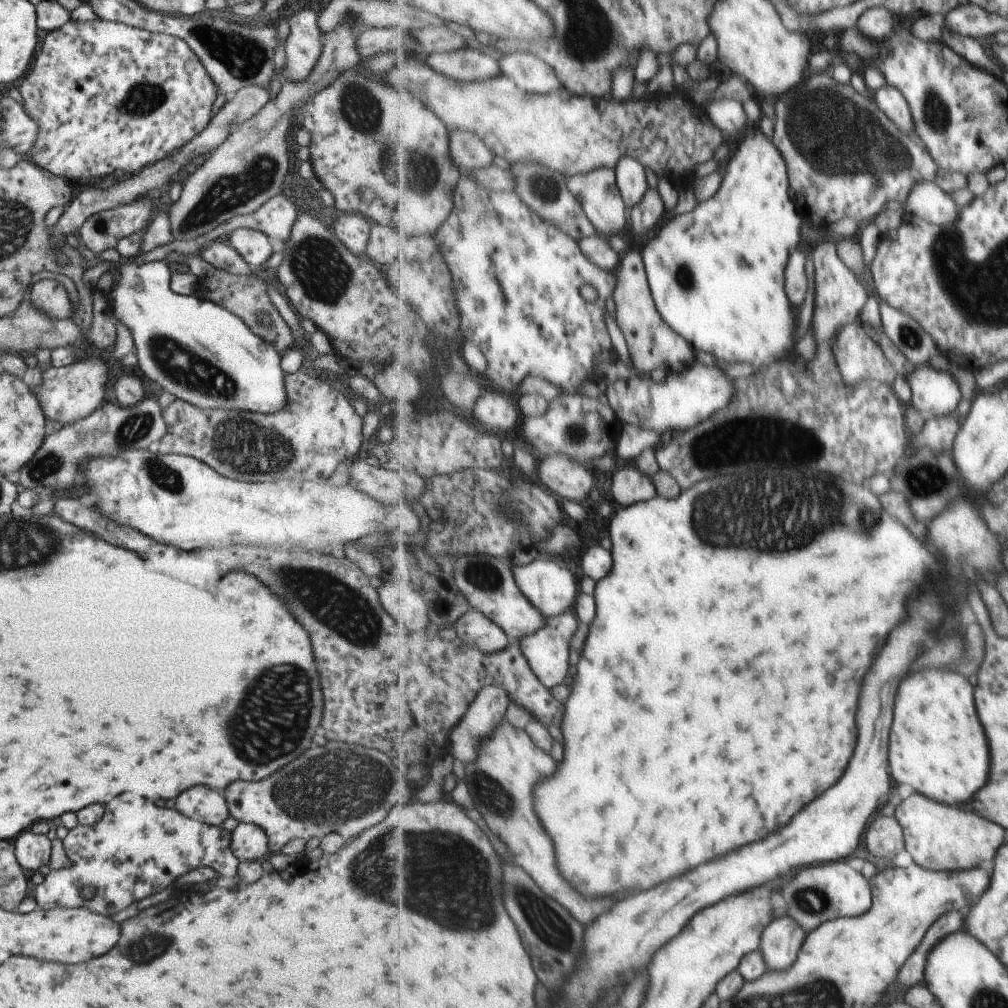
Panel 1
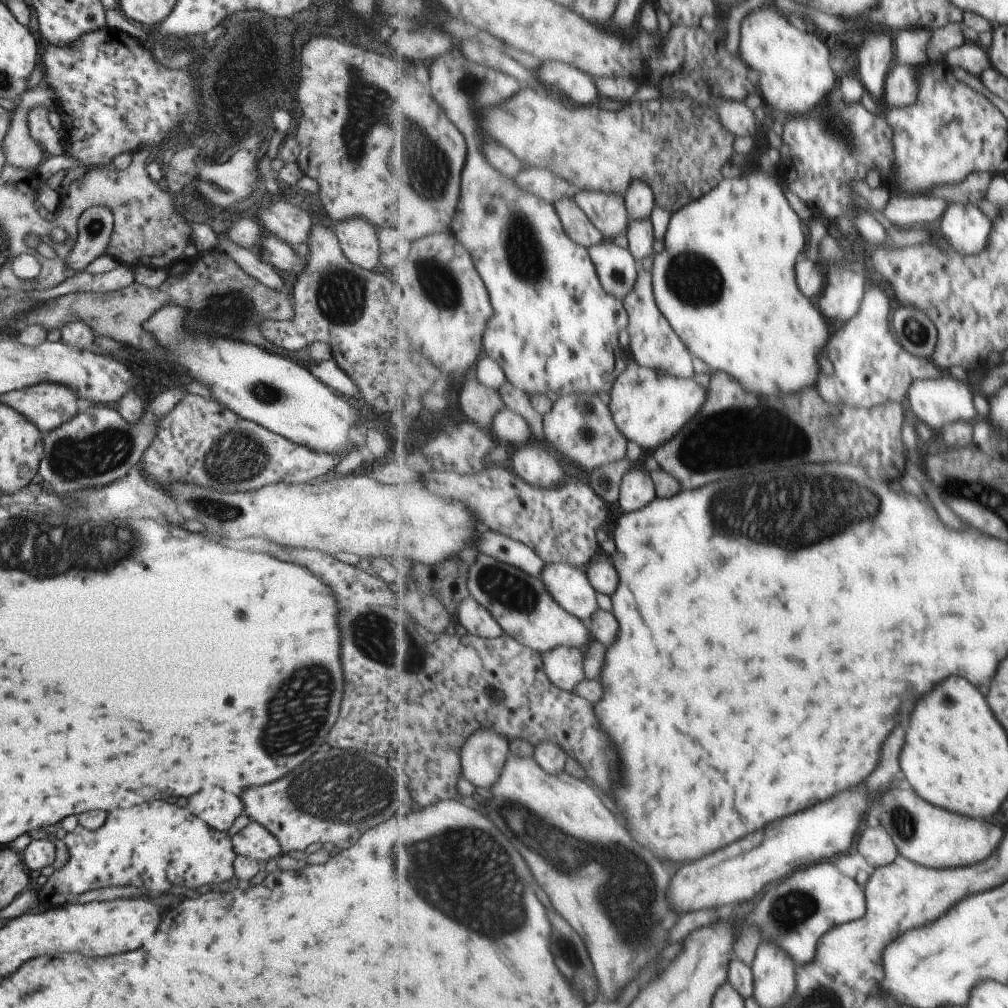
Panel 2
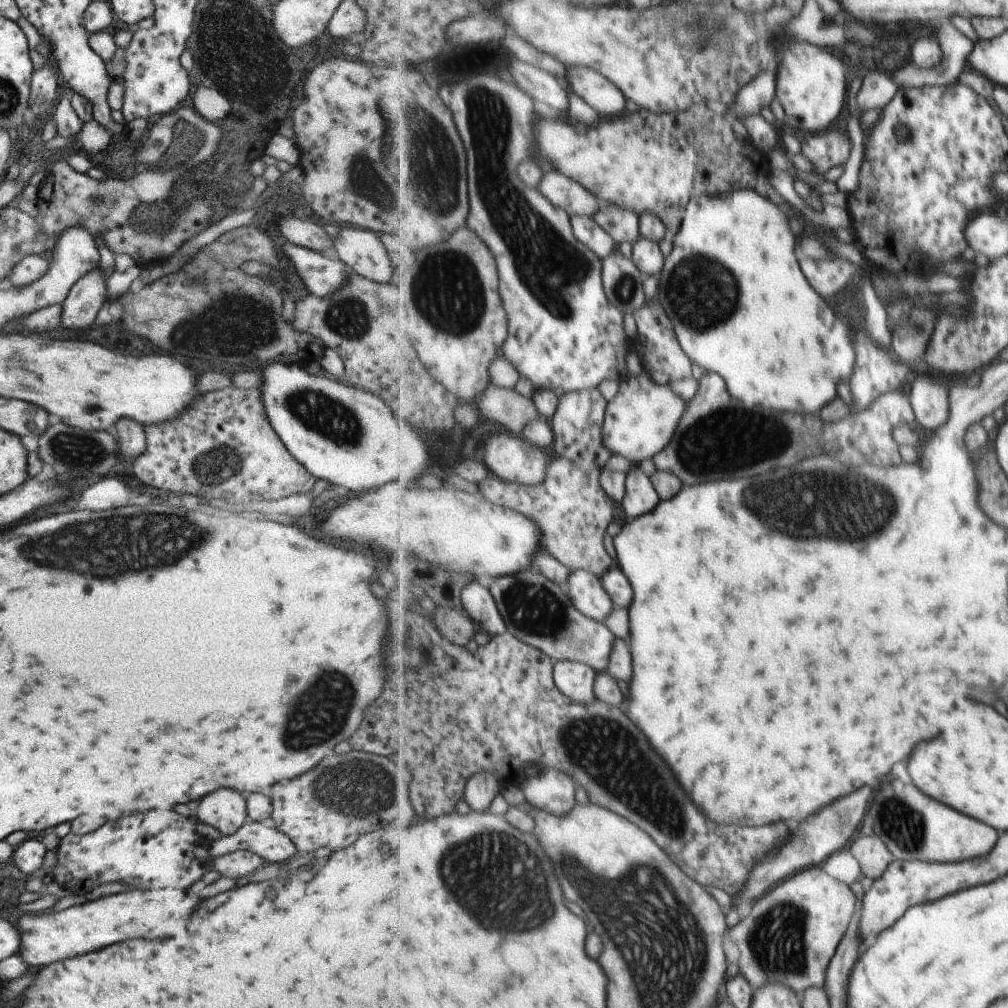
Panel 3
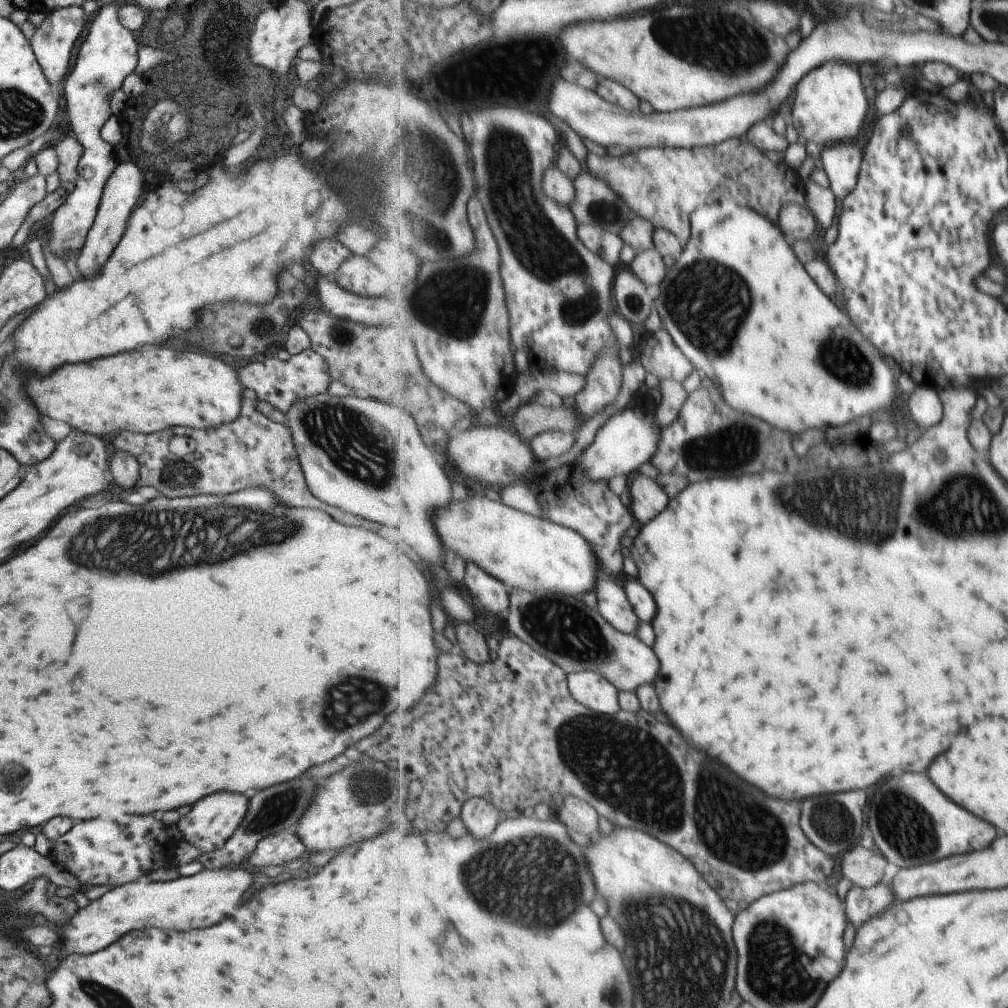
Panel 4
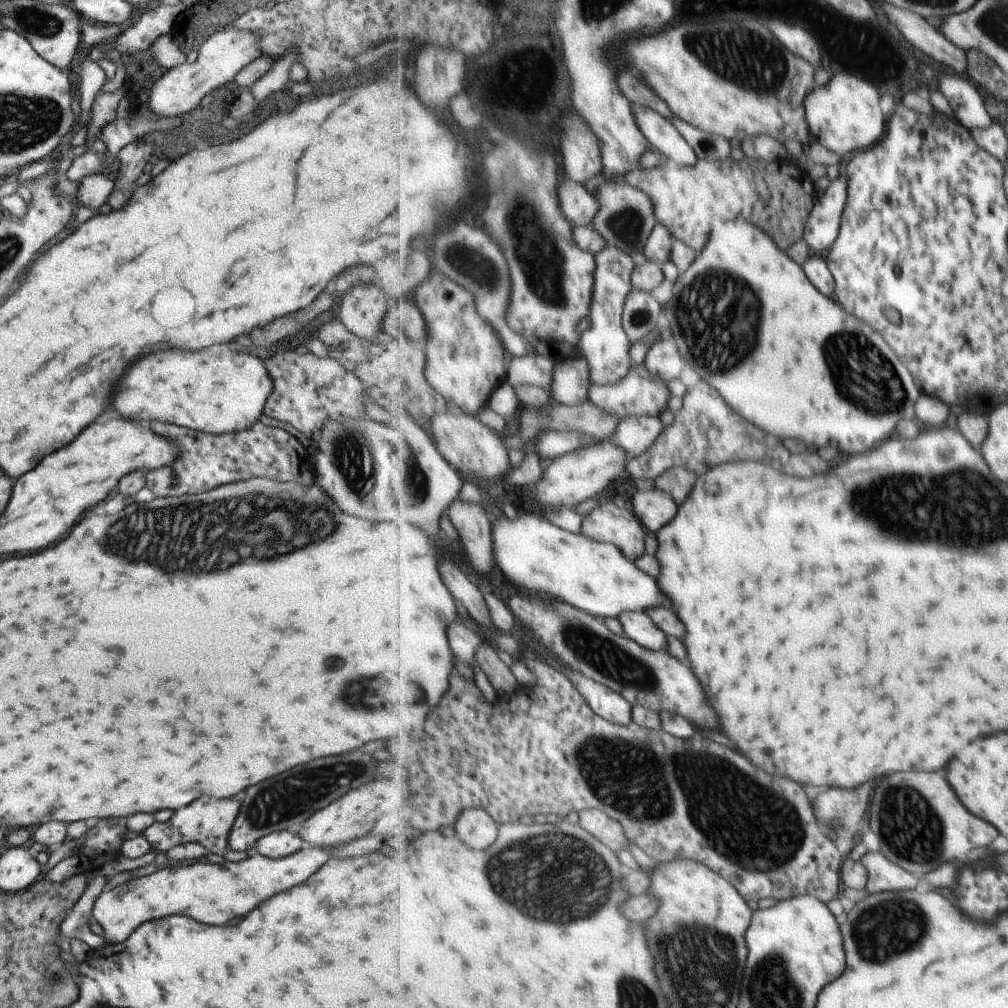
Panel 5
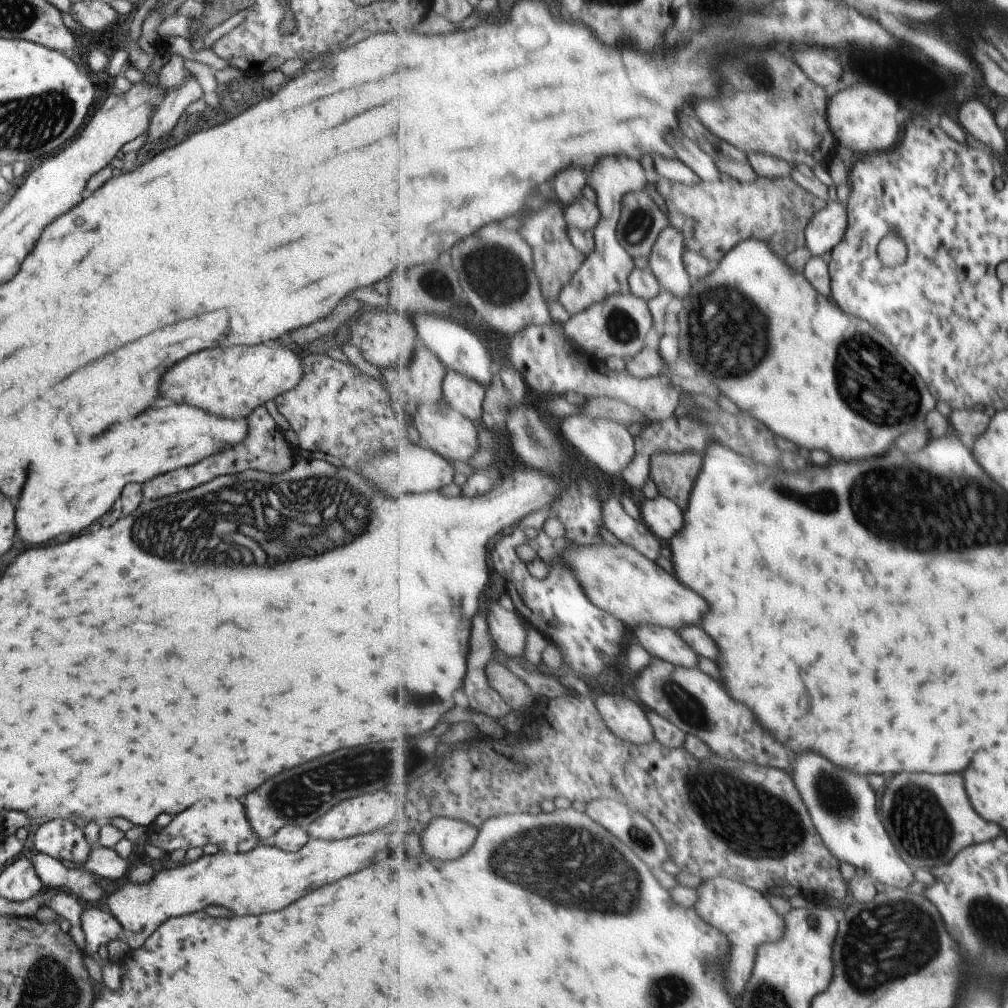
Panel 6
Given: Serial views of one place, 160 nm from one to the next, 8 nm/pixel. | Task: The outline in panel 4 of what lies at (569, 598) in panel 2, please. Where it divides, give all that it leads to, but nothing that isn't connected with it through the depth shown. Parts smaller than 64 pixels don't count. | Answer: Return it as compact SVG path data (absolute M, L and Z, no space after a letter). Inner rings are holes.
M603 577L598 582L598 589L595 594L597 610L615 628L636 636L640 618L634 611L622 582L611 577Z

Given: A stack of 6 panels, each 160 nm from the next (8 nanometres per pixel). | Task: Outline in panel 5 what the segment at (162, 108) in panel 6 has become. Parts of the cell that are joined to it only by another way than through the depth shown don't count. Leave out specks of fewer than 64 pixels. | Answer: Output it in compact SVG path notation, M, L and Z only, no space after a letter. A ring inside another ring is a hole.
M143 141L126 144L121 147L115 159L118 160L119 172L115 178L115 188L109 194L109 208L119 210L125 206L125 202L131 196L131 186L135 184L137 176L143 172L145 162L149 160L151 144L145 144Z

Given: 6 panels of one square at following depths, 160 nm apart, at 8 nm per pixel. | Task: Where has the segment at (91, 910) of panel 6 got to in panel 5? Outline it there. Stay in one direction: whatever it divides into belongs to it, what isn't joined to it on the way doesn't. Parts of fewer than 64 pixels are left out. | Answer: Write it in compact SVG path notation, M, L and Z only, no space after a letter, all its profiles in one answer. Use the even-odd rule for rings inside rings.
M91 875L88 878L81 896L72 906L70 913L59 924L60 939L71 940L71 938L77 938L77 940L85 942L90 950L94 950L99 946L98 936L87 929L87 919L89 918L93 922L90 914L93 901L109 879L109 877L96 875Z

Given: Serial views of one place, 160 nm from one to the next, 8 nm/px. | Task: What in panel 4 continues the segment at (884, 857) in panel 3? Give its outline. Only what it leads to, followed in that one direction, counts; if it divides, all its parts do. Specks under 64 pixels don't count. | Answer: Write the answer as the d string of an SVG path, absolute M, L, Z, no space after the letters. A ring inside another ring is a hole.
M857 844L844 853L841 870L855 889L870 889L885 880L887 857L877 848L865 848Z

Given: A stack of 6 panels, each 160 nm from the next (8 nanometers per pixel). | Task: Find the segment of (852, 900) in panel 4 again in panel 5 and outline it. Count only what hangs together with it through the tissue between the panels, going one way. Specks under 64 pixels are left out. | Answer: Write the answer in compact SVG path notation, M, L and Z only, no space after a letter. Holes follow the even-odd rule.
M881 850L865 852L863 862L869 871L867 896L883 891L915 890L917 882L920 882L920 878L903 870L901 866L888 859Z

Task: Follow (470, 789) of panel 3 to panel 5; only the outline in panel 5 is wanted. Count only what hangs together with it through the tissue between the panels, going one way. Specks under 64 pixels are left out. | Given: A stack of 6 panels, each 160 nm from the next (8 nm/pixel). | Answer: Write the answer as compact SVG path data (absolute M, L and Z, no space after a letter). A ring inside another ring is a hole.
M467 809L455 824L455 834L476 850L487 850L498 839L498 822L485 810Z

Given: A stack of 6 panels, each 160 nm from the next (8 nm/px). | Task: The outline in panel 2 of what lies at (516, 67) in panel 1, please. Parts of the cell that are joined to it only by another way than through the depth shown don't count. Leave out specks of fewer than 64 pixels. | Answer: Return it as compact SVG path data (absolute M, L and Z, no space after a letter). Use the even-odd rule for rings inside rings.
M543 61L536 70L537 78L549 88L557 88L577 104L593 104L599 98L595 80L589 74L563 62Z

